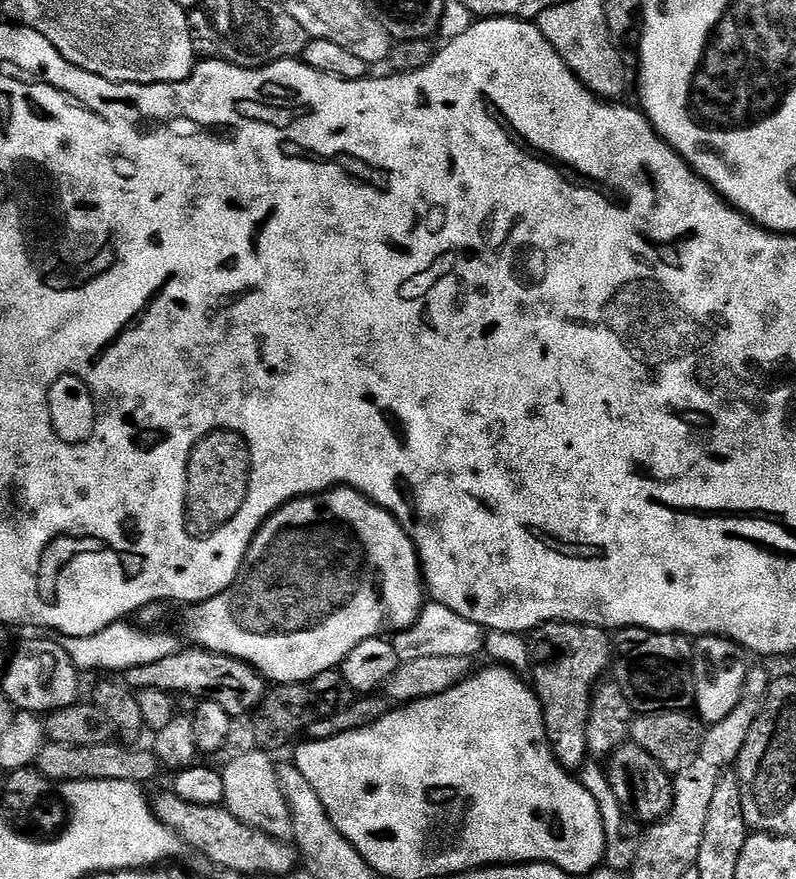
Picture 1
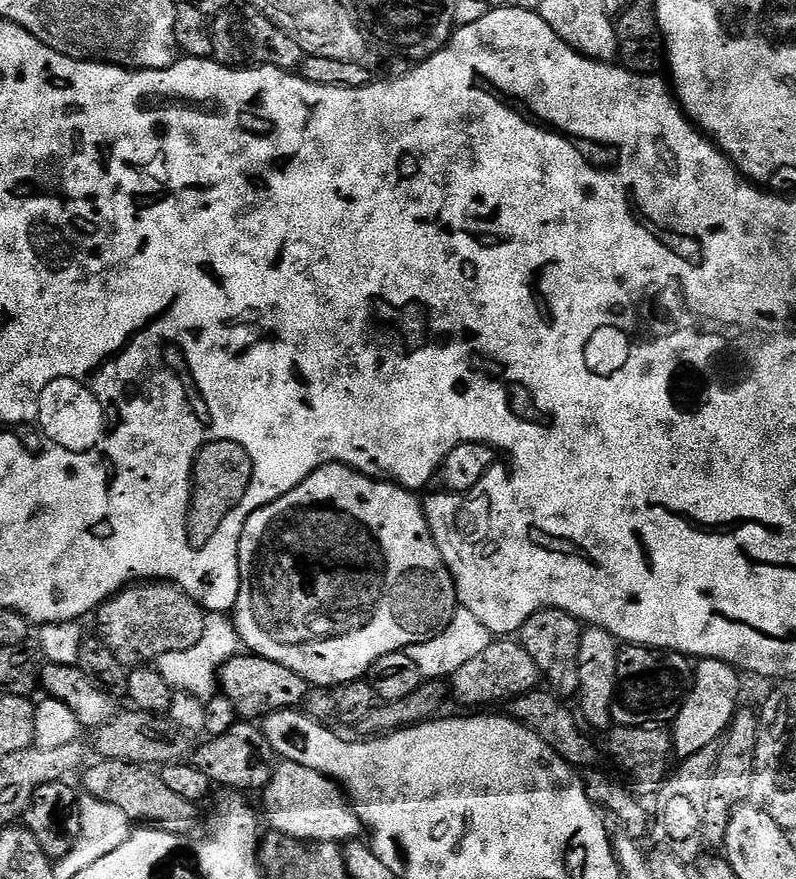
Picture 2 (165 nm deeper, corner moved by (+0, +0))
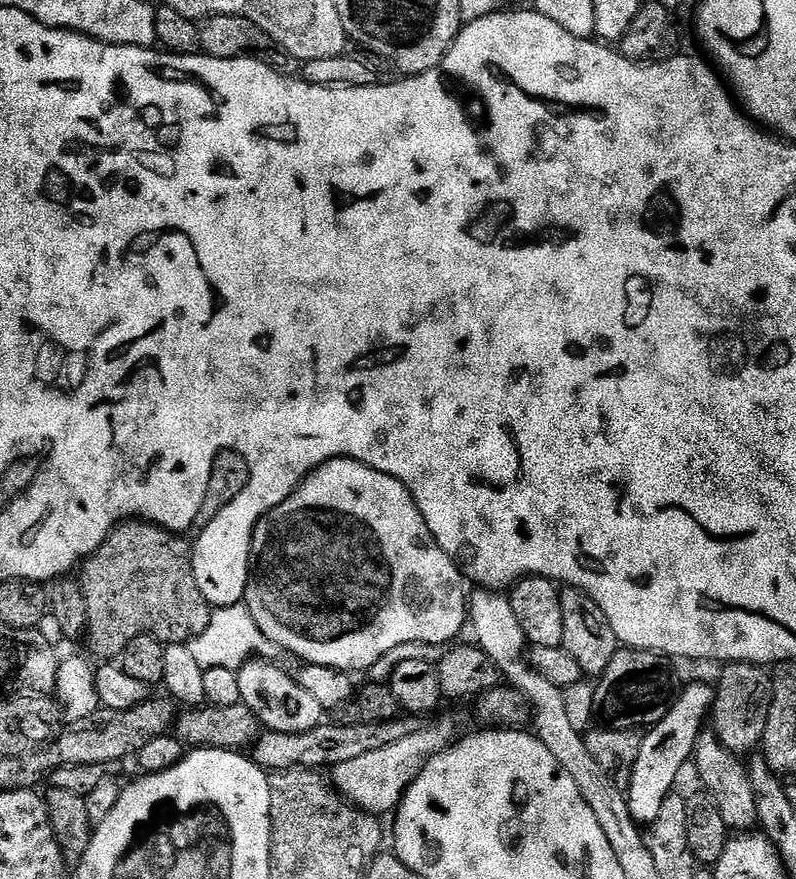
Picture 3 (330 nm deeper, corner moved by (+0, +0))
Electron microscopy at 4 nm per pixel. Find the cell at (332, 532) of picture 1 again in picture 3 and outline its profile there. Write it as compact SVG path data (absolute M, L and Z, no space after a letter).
M339 456L336 460L328 460L320 468L315 468L307 478L298 485L298 487L292 491L290 498L286 498L286 502L282 502L275 510L268 512L263 518L256 524L256 529L252 531L252 566L250 572L250 579L248 582L248 589L244 591L243 603L248 606L248 613L254 618L254 622L258 626L258 630L262 630L262 634L266 634L266 638L270 642L274 642L277 649L289 652L292 656L297 656L297 661L305 664L317 664L323 668L333 668L335 672L346 672L349 674L357 674L363 670L371 670L376 663L386 654L389 654L395 647L405 646L407 643L422 643L437 646L445 646L444 644L451 645L456 635L459 634L463 628L466 628L466 621L470 616L470 596L466 591L464 593L464 584L466 585L466 577L452 559L445 554L438 546L438 542L434 538L434 534L430 534L430 526L426 526L426 518L422 518L422 514L418 510L418 506L414 502L414 498L410 494L410 490L406 490L406 486L402 486L402 482L398 482L398 478L390 478L386 474L382 474L378 470L374 470L370 466L366 466L362 462L357 460L348 460L344 456Z

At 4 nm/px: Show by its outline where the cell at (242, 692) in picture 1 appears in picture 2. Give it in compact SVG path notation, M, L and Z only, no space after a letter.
M251 654L231 656L220 667L218 684L222 695L234 702L237 717L247 722L259 721L284 708L299 709L310 691L310 685L298 674L294 674L294 670L286 670L286 666L278 666L278 662L270 662L270 658Z

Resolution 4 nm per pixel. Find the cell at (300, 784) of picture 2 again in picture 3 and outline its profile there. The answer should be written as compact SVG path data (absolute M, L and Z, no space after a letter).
M440 720L402 741L394 742L393 745L372 750L350 762L342 762L331 769L331 783L347 803L355 805L363 812L371 813L377 818L383 817L383 812L395 813L418 773L428 765L429 760L452 747L457 736L454 721Z

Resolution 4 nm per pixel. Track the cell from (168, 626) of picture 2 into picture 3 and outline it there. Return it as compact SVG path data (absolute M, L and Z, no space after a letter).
M139 518L116 525L99 550L84 561L79 572L78 583L86 598L89 619L86 643L94 655L101 656L101 661L112 662L123 657L126 646L130 646L134 638L152 636L161 640L165 646L188 644L201 636L206 626L210 626L214 609L202 590L198 590L192 565L191 543L183 535L167 532L159 525Z

